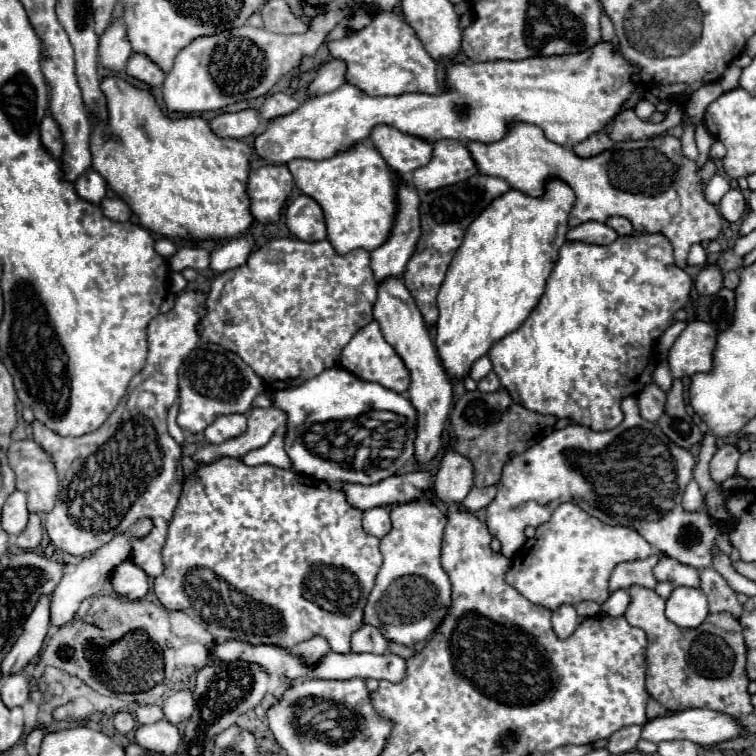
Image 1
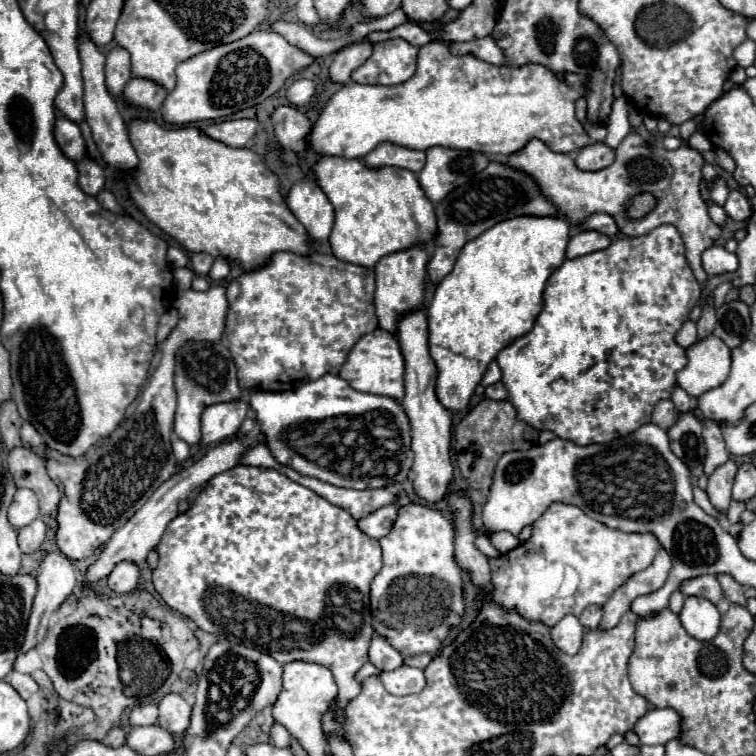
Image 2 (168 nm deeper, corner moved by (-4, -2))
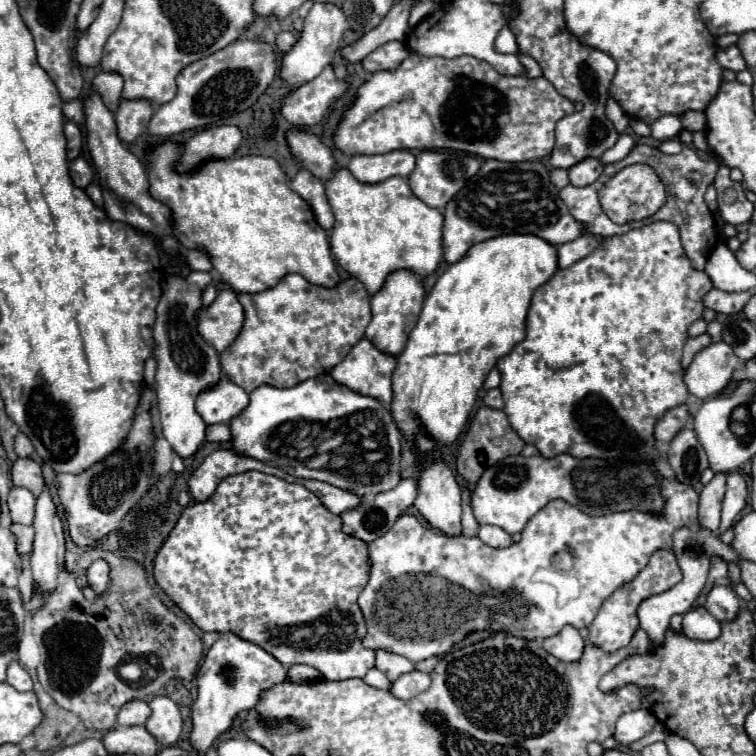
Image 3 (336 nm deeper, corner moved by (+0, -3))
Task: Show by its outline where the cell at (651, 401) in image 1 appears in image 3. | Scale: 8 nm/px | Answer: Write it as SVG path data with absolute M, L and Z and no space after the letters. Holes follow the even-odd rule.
M680 405L680 407L670 409L670 411L656 423L656 431L654 431L656 441L658 441L658 443L668 443L668 441L672 441L672 437L674 437L680 429L688 427L690 423L692 423L692 411L690 411L688 405Z

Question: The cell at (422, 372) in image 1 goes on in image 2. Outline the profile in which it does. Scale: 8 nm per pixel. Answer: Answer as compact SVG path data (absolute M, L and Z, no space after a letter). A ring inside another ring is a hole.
M416 308L416 312L408 312L408 316L400 316L400 324L396 324L396 340L400 344L406 364L404 374L406 396L402 400L402 406L412 426L412 452L414 452L412 470L416 474L414 490L420 498L428 502L438 502L448 492L448 484L452 480L452 464L450 464L452 414L448 408L440 404L436 396L438 368L428 352L428 318L420 308Z

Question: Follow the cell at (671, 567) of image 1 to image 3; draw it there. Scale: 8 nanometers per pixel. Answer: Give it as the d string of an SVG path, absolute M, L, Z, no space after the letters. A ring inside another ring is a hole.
M714 585L712 591L708 593L708 599L704 603L706 611L710 611L720 623L724 621L734 621L740 607L742 599L726 585Z

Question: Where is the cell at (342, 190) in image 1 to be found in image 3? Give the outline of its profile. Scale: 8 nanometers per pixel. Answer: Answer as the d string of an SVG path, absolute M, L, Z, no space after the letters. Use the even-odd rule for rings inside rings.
M340 169L332 181L326 181L326 195L336 217L330 235L332 255L344 271L364 283L370 295L398 269L410 269L424 279L442 263L444 215L424 205L424 201L408 189L406 179L390 177L376 185L364 185L356 181L348 169Z

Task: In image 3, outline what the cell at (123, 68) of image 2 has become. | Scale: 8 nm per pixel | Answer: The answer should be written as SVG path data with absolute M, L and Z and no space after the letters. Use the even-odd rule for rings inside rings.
M98 73L96 79L92 81L92 91L96 91L104 105L116 113L120 105L120 93L122 93L122 77L116 73Z

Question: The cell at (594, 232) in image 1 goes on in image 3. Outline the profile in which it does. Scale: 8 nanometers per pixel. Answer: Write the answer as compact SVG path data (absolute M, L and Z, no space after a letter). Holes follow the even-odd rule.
M584 233L584 235L580 235L578 239L574 239L570 243L558 245L556 247L556 251L558 251L558 267L566 269L568 265L574 265L576 261L580 261L580 259L588 257L592 251L596 251L598 245L600 245L598 239L594 235L590 235L590 233Z

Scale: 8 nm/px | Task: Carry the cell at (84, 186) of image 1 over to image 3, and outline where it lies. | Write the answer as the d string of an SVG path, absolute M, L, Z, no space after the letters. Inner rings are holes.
M78 157L76 161L70 163L70 177L76 187L84 189L92 181L92 169L84 157Z

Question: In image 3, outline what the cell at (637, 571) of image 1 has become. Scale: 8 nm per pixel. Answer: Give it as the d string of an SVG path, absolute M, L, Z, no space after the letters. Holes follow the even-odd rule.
M656 551L656 553L650 557L648 565L646 565L630 583L626 583L626 585L622 585L620 589L616 589L616 591L602 603L602 607L600 607L600 611L598 611L598 615L596 615L596 619L594 619L592 625L588 627L588 629L590 629L590 635L588 635L590 643L594 643L596 647L604 649L606 653L614 653L614 651L622 649L624 645L628 645L630 639L634 637L634 633L636 633L638 627L640 627L640 621L638 621L638 615L636 615L640 601L644 601L644 599L648 599L648 597L652 597L652 595L660 595L660 593L672 589L680 579L682 579L682 571L680 571L680 567L678 567L678 563L676 563L674 553L672 553L672 551Z

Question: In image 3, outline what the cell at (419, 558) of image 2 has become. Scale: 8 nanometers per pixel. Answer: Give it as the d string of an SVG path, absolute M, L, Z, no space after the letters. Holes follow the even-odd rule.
M662 479L660 493L662 493L662 497L666 501L666 505L664 505L664 509L660 513L640 513L638 509L630 509L630 511L624 511L624 513L608 513L608 515L600 515L600 517L586 515L580 509L568 505L566 501L554 499L554 501L550 501L542 511L538 511L528 521L528 525L522 531L522 539L518 543L512 543L510 547L504 547L504 549L492 549L486 543L482 543L478 537L464 537L464 535L460 535L460 537L446 537L446 535L442 535L442 533L426 527L424 523L420 523L416 517L404 513L384 537L378 537L376 541L372 541L368 545L370 579L368 579L368 585L364 587L364 591L358 597L358 607L362 609L362 615L366 619L366 629L368 629L362 645L366 649L372 649L372 651L384 649L388 653L398 653L398 655L404 655L406 659L410 659L412 663L418 663L418 661L424 661L424 659L430 659L430 657L438 657L438 655L448 653L454 645L462 643L474 631L490 629L492 633L506 631L506 633L512 633L514 637L520 637L520 639L546 639L546 637L554 637L556 633L560 633L560 629L564 625L572 625L576 629L588 627L594 621L594 617L596 617L600 605L604 603L604 599L610 597L618 587L622 587L628 581L632 581L646 567L646 563L648 563L648 559L650 559L650 555L654 551L658 551L658 549L668 549L670 551L672 549L672 533L676 529L696 525L698 493L692 487L682 485L678 481Z

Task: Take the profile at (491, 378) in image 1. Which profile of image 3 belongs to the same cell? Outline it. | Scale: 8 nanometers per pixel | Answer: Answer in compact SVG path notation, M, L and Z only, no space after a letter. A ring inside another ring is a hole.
M490 389L484 397L484 405L486 407L492 407L492 409L502 409L504 407L504 401L502 401L502 393L500 389Z

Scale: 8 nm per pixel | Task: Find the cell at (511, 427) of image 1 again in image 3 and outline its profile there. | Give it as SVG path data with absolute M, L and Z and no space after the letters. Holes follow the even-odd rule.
M480 407L476 411L476 415L470 421L468 433L464 437L464 441L460 443L460 455L458 455L458 473L468 481L468 483L476 483L480 479L480 475L484 473L484 469L492 467L494 463L502 461L504 457L512 457L512 455L520 455L520 451L524 449L524 441L516 435L516 431L510 427L506 413L498 411L498 409L490 409L490 407Z

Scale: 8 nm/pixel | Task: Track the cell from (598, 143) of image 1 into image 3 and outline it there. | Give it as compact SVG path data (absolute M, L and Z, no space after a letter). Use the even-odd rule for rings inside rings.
M584 159L568 169L570 185L576 185L576 187L592 185L602 175L602 169L604 169L604 165L598 159Z

